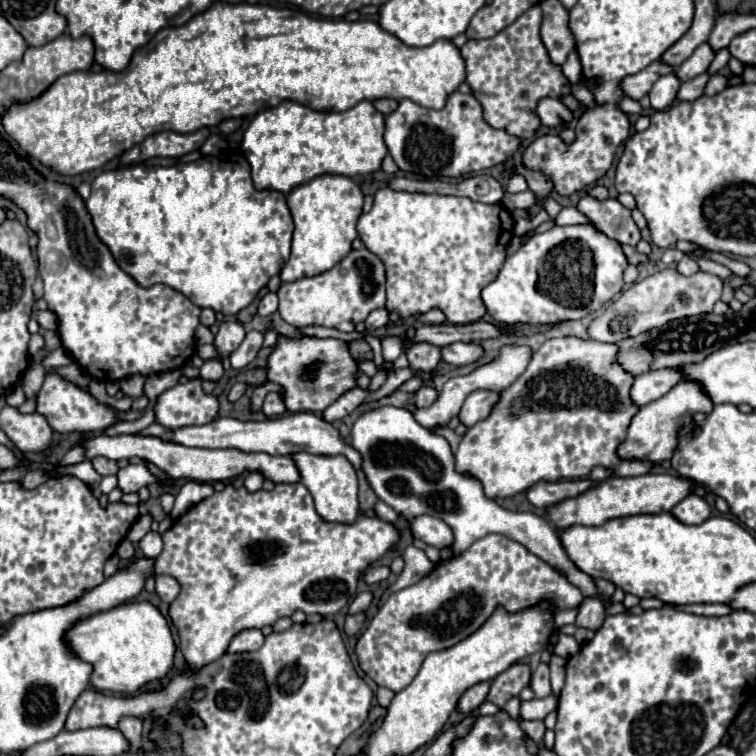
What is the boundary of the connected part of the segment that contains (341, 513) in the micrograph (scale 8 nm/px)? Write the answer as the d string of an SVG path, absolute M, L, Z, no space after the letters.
M308 452L294 454L292 458L296 460L300 470L302 476L300 482L312 494L316 512L322 516L322 520L336 524L354 524L356 518L360 516L360 506L358 506L358 478L352 464L344 456L316 456Z

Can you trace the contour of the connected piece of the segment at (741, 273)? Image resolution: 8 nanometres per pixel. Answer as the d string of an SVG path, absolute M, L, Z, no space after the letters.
M696 250L696 254L698 256L706 256L706 258L710 258L710 260L716 260L716 262L720 262L720 264L724 264L724 266L728 266L738 278L744 278L744 276L750 276L750 266L746 264L746 262L740 262L740 260L732 260L732 258L728 258L728 256L724 256L724 254L720 254L720 252L700 252L700 250Z

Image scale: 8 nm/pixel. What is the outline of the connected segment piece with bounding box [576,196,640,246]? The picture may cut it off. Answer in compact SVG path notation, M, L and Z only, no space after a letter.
M584 196L580 198L576 208L586 214L592 224L608 238L630 246L636 246L640 242L640 230L634 224L630 210L624 208L618 200L596 200L592 196Z

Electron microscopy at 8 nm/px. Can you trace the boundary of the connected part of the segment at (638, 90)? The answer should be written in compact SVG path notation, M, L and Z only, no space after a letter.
M656 60L652 62L648 68L640 70L638 74L632 74L632 76L626 76L622 80L622 90L626 96L634 98L634 100L640 100L642 96L646 96L650 92L650 88L654 86L654 82L660 78L660 76L666 76L666 74L672 74L674 68L662 60Z

